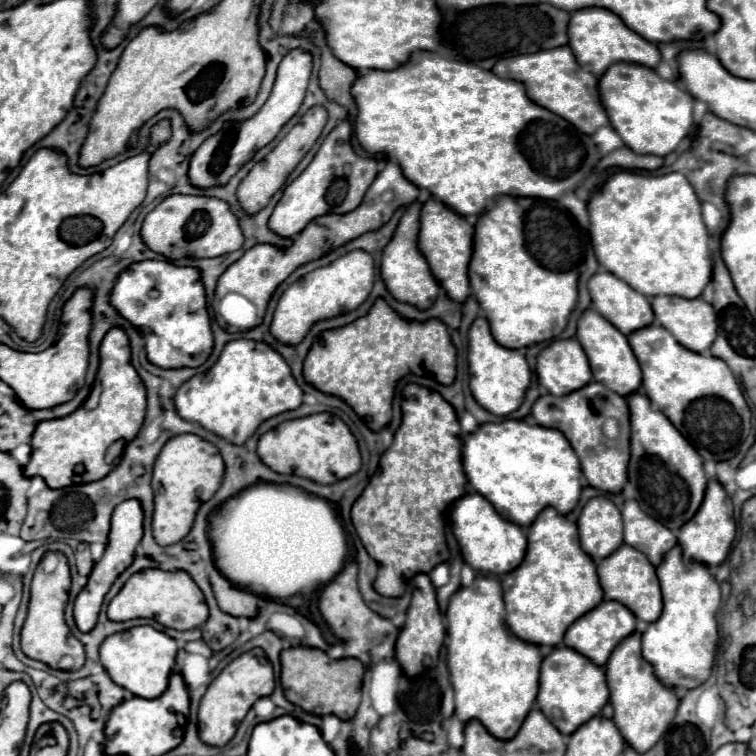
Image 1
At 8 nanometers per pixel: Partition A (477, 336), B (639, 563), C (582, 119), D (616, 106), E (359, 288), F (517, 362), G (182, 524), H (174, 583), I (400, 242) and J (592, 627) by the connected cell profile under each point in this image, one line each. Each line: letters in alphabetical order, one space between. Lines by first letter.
A F
B
C
D
E
G
H
I
J

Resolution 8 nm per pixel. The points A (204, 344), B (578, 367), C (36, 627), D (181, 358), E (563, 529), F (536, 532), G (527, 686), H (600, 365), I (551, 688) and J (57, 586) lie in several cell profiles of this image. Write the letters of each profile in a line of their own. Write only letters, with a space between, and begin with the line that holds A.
A D
B
C J
E F
G
H
I

